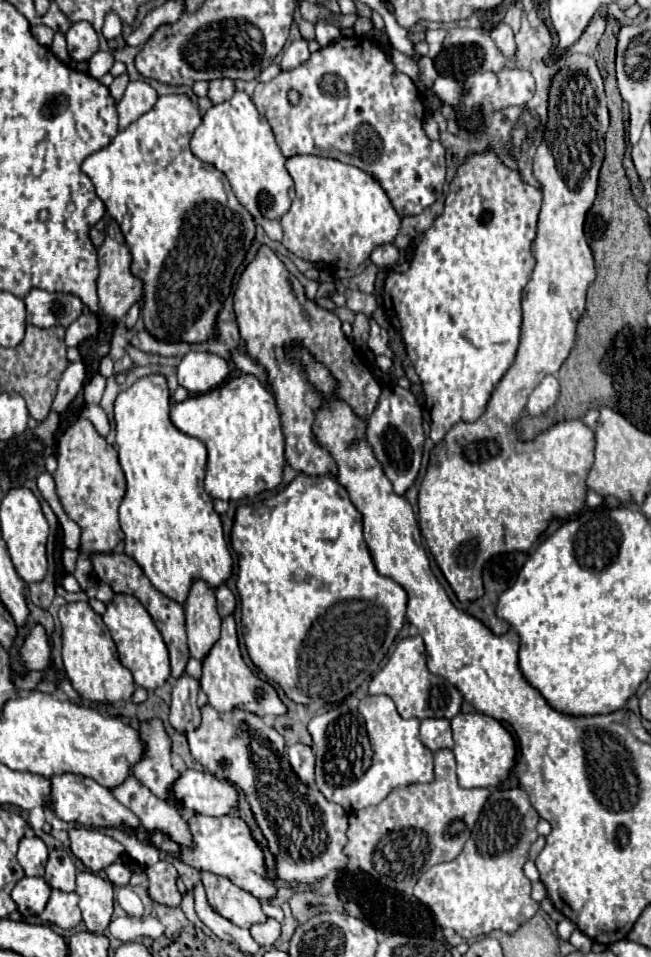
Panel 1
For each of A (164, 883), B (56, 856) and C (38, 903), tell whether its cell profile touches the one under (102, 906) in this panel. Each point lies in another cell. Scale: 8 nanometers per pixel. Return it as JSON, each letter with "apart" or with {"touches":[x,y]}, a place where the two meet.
{"A":"apart","B":{"touches":[75,882]},"C":"apart"}

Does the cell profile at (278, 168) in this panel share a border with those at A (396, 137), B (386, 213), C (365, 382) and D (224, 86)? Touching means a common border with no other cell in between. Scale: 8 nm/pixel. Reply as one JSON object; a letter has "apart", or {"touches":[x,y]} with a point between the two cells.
{"A":{"touches":[269,125]},"B":{"touches":[294,188]},"C":"apart","D":{"touches":[227,100]}}

